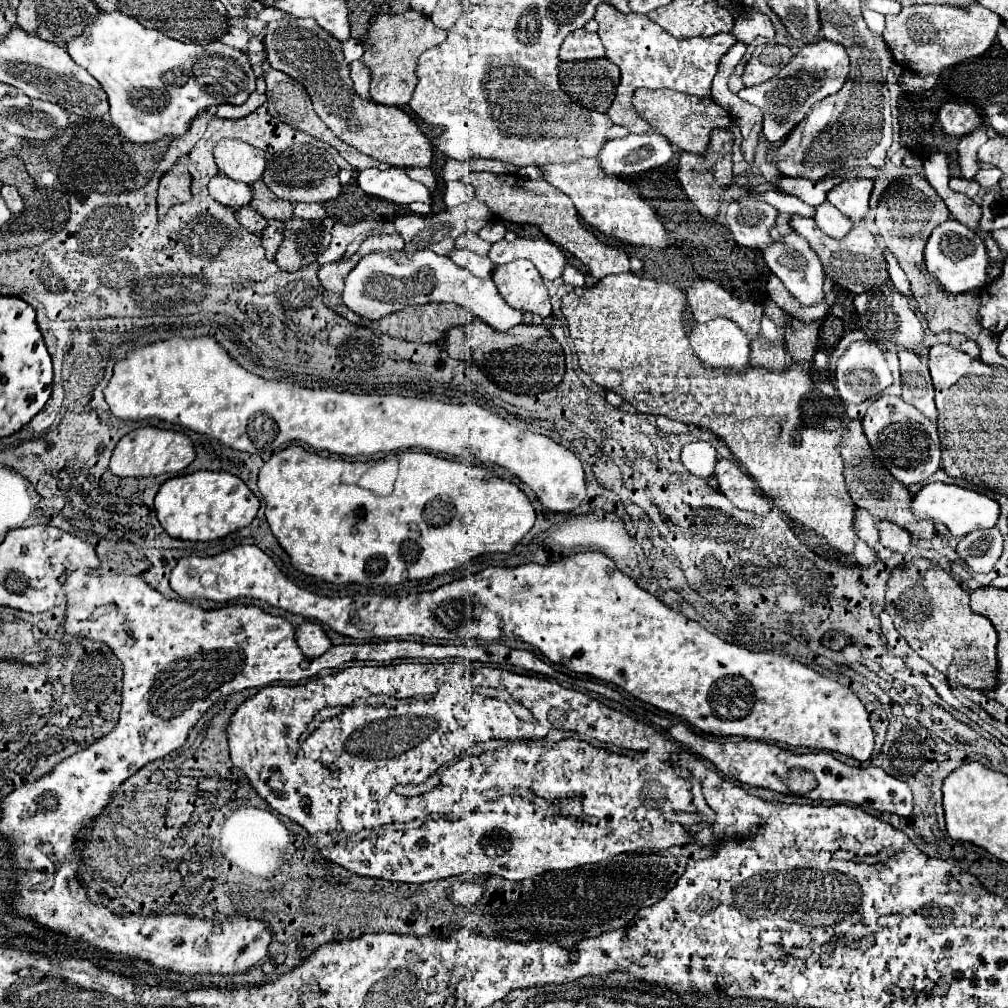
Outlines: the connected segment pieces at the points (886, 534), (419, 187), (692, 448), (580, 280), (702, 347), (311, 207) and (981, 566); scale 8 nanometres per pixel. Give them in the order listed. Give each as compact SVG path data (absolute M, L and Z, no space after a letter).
M881 521L879 523L879 535L881 535L881 543L883 547L891 549L891 551L897 551L897 553L907 553L909 547L911 547L911 535L889 521Z
M365 169L359 173L357 181L365 193L387 199L391 203L399 205L409 205L413 201L431 203L429 189L423 183L409 179L403 169L387 169L387 171Z
M693 441L683 445L681 449L681 461L687 467L689 473L707 479L713 475L717 457L715 457L715 449L711 443L707 441Z
M567 265L567 267L563 269L563 281L565 281L567 285L571 285L571 287L585 287L585 277L583 277L583 273L577 271L577 269L571 267L571 265Z
M719 317L697 325L689 339L697 357L709 367L741 371L749 363L749 337L729 319Z
M295 203L293 213L299 219L325 219L325 209L319 203Z
M997 527L973 531L957 545L959 557L975 573L989 573L1003 553L1003 535Z

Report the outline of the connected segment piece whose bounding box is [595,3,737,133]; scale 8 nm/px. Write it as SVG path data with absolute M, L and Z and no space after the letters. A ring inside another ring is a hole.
M599 3L595 11L595 21L599 23L597 35L605 45L607 57L621 69L621 83L617 87L615 101L609 107L609 117L615 125L627 127L631 133L651 133L649 125L631 105L633 89L649 87L649 89L675 89L695 97L711 97L711 81L719 71L719 63L723 55L737 43L733 33L717 33L711 37L693 37L693 39L677 39L653 23L647 15L621 13L609 3Z

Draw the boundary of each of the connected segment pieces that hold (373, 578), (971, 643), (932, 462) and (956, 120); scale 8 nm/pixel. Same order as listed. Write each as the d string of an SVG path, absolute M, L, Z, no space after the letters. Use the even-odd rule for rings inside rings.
M289 445L261 467L257 487L267 501L267 523L279 545L289 553L295 569L337 585L395 585L405 579L427 579L457 569L483 553L511 551L535 523L535 509L529 497L515 483L493 477L485 467L441 459L423 451L403 451L397 459L399 475L394 458L380 459L367 470L367 461L321 457L299 445Z
M919 557L911 559L901 567L895 567L887 581L885 601L887 601L887 613L893 617L895 629L923 659L927 659L935 669L945 673L949 679L969 689L983 691L987 695L993 693L997 685L997 657L995 657L997 633L987 617L981 617L971 611L969 595L961 589L961 583L955 581L945 569L941 569L937 563L929 559L919 559Z
M881 395L877 401L873 401L863 419L863 429L877 457L903 485L923 483L939 469L941 443L937 435L937 425L913 405L905 403L901 397Z
M949 101L939 109L939 121L947 135L963 137L981 125L981 115L973 105Z

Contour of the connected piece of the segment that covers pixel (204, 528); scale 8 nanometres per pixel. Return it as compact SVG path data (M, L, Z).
M195 471L167 479L157 497L155 513L163 529L177 539L187 541L215 541L237 529L247 527L259 511L259 499L251 489L227 471Z

